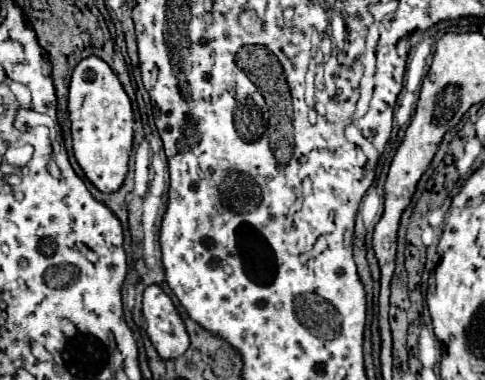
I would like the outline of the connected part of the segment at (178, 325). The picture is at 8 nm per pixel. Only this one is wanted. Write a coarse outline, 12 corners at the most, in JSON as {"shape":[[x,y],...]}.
{"shape":[[146,287],[146,335],[164,360],[188,349],[188,333],[158,287]]}

